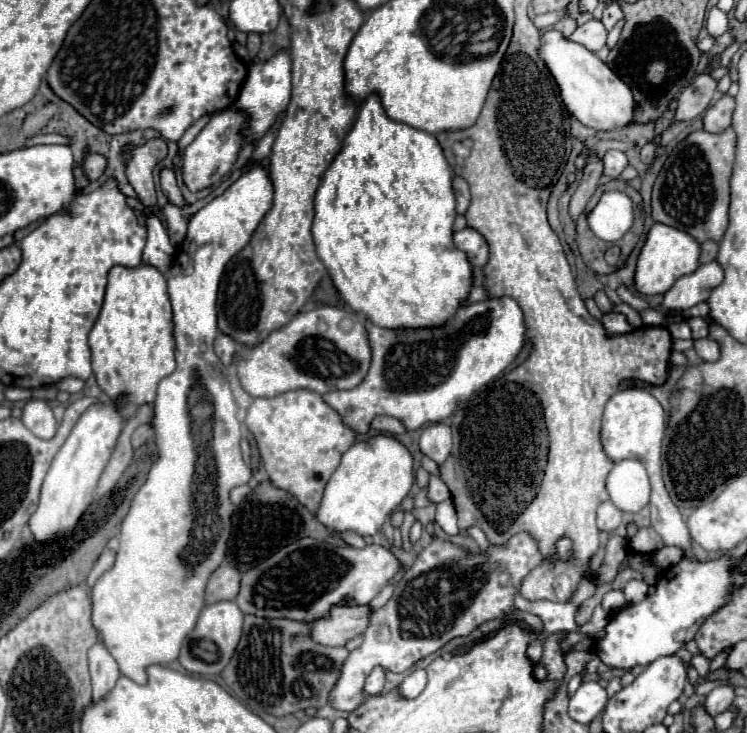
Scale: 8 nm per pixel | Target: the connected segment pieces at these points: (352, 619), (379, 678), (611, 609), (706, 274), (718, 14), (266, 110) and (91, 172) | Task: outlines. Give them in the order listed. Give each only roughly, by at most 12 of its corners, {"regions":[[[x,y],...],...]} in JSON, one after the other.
{"regions":[[[339,603],[313,619],[311,639],[343,647],[365,633],[373,607]],[[375,667],[365,681],[367,695],[379,695],[385,671]],[[609,591],[603,597],[603,609],[608,614],[623,608],[623,591]],[[701,265],[665,293],[665,309],[689,309],[721,285],[723,267]],[[711,9],[707,31],[719,37],[729,29],[729,15],[721,9]],[[285,51],[251,65],[237,97],[259,139],[291,101]],[[91,153],[83,169],[91,181],[107,169],[107,157]]]}

